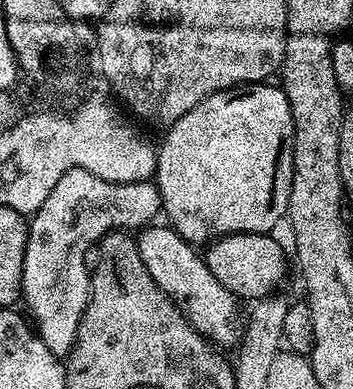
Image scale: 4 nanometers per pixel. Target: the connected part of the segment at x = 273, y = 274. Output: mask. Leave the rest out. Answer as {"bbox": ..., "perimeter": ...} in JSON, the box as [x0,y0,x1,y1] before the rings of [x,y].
{"bbox":[203,232,284,302],"perimeter":[[[239,232],[220,236],[207,245],[203,253],[210,274],[226,286],[237,298],[255,302],[275,293],[284,280],[284,248],[275,240],[275,235],[262,232]]]}

